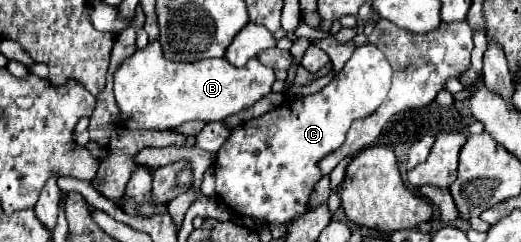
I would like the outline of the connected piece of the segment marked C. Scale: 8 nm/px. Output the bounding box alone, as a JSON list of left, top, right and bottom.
[215,44,391,224]

